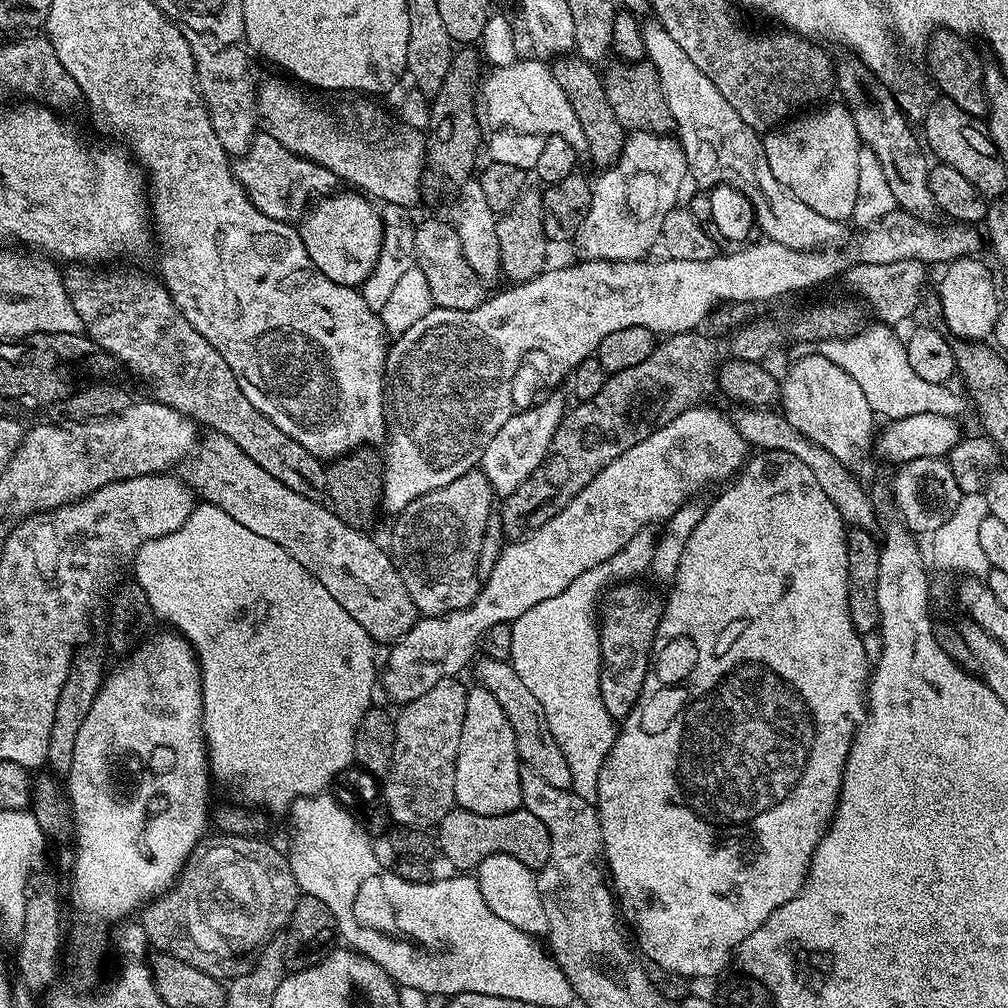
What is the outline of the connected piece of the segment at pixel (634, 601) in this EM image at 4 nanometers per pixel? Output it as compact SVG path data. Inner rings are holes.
M620 582L609 587L598 608L600 630L600 689L602 706L614 722L627 718L638 698L652 667L652 647L660 625L662 600L644 592L640 582Z

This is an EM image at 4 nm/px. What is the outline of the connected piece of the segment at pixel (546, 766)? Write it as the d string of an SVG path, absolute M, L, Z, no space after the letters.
M507 659L475 661L476 676L479 687L490 690L494 698L498 698L498 706L502 706L502 714L510 722L510 730L514 730L514 742L520 755L523 767L534 770L550 786L571 788L570 765L566 763L566 754L562 754L562 746L554 742L554 734L550 734L550 726L546 722L546 710L534 698L534 693L528 687L522 686L522 678L514 670L514 666Z

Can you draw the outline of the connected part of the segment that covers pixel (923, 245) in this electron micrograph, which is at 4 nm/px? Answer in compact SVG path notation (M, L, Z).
M901 210L884 216L869 227L865 231L867 233L857 242L855 261L862 264L882 265L887 262L916 260L930 266L933 266L932 264L944 266L958 258L977 255L977 251L983 249L984 238L977 227L957 222L949 223L946 228L934 228L929 224L929 221Z

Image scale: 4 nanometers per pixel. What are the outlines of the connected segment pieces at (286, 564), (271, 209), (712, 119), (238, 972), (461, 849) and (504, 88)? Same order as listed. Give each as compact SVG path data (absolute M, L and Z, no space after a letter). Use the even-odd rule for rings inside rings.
M207 502L197 503L190 518L178 529L162 538L147 540L136 552L134 582L142 586L145 596L150 602L153 613L165 620L183 636L200 661L200 697L204 711L204 742L208 749L208 763L211 771L216 772L224 780L229 780L236 787L241 801L252 806L265 804L272 812L283 813L291 808L294 801L303 796L315 796L323 793L331 785L343 768L349 767L354 760L354 734L358 730L358 722L362 722L365 712L373 707L372 687L378 684L378 668L376 672L376 648L372 636L330 598L330 590L318 582L291 556L278 542L270 542L270 538L262 538L262 534L254 534L254 530L246 530L242 522L234 522L230 514L226 514L218 506Z
M263 130L257 131L244 156L235 157L234 171L237 182L244 187L250 202L254 202L254 206L258 206L266 218L285 222L299 221L313 202L333 195L338 188L338 178L326 170L326 166L318 166L318 162L286 150L278 138L270 138L270 134Z
M659 21L646 22L641 32L645 57L659 74L691 181L695 181L702 190L711 190L719 184L738 190L752 204L757 229L761 229L767 239L781 242L791 249L811 251L821 246L832 246L835 240L846 239L848 232L841 221L826 218L818 214L818 210L810 210L788 186L778 181L766 159L763 137L739 117L734 106L687 57L682 46L667 34Z
M224 834L219 839L228 848L210 850L200 862L200 847L198 846L198 854L188 857L190 868L184 868L188 874L186 878L182 878L184 884L178 890L180 894L176 898L180 898L180 906L184 908L182 922L188 928L192 940L196 940L196 942L190 942L190 946L196 944L198 948L202 948L202 964L199 965L202 974L210 974L215 980L227 982L246 974L246 970L254 963L253 957L275 937L272 935L275 932L283 933L287 929L288 919L294 914L294 906L299 902L301 890L294 878L294 870L290 870L287 855L282 854L281 849L279 852L274 845L267 844L264 838ZM256 874L260 874L262 878L258 896L256 896L256 882L252 882Z
M521 806L506 814L474 814L462 807L455 807L442 818L434 832L434 840L440 844L440 852L453 864L456 870L475 870L490 854L510 854L518 858L522 866L539 870L546 866L550 858L551 834L542 826L539 818L534 818Z
M520 58L505 68L493 67L489 76L483 77L478 90L478 112L483 123L487 127L489 124L492 130L566 138L576 153L587 153L586 133L578 122L578 114L574 114L574 106L570 106L570 98L566 98L562 86L558 86L558 78L554 78L551 67L545 61L531 59Z

